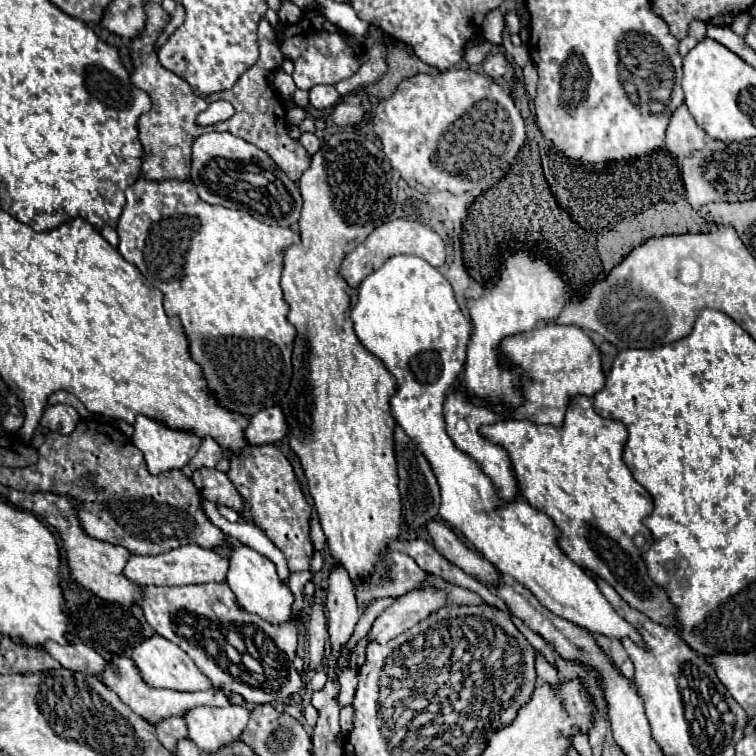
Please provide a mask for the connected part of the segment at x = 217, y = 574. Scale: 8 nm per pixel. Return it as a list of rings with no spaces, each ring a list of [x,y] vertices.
[[[179,546],[167,554],[159,556],[131,556],[123,568],[123,574],[137,586],[157,584],[157,586],[183,586],[183,584],[205,584],[205,582],[223,582],[227,576],[229,562],[215,550],[201,546]]]

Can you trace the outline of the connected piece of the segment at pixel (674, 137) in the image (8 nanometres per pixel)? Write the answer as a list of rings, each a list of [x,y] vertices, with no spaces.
[[[685,104],[679,106],[671,116],[665,142],[667,150],[677,158],[693,154],[695,150],[703,150],[703,146],[707,144],[705,130],[697,126]]]

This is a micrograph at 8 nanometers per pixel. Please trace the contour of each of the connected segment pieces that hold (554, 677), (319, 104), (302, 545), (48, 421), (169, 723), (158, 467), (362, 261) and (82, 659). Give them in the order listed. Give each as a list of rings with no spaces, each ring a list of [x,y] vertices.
[[[537,654],[537,676],[539,682],[549,684],[549,686],[557,686],[559,684],[559,674],[553,666],[549,666],[549,662],[543,658],[543,654]]]
[[[313,86],[309,90],[309,102],[313,108],[323,110],[323,108],[331,108],[339,102],[339,94],[333,86]]]
[[[275,444],[267,446],[245,446],[239,454],[233,454],[231,468],[227,472],[229,480],[243,498],[241,518],[247,524],[261,528],[271,542],[285,554],[291,572],[309,570],[309,560],[313,556],[313,542],[309,538],[309,516],[311,506],[307,504],[301,486],[289,460]]]
[[[69,404],[47,406],[41,420],[39,420],[39,424],[43,428],[49,428],[49,430],[59,432],[59,434],[71,434],[71,430],[75,430],[77,422],[79,422],[79,414]]]
[[[171,716],[171,718],[163,718],[161,722],[153,724],[157,740],[167,748],[167,750],[175,750],[175,744],[179,738],[187,738],[187,726],[185,720],[181,716]]]
[[[139,414],[133,426],[133,444],[143,452],[151,474],[183,468],[201,444],[201,438],[191,430],[173,430],[149,416]]]
[[[395,218],[391,222],[385,222],[381,226],[377,226],[365,242],[361,242],[351,254],[347,254],[339,266],[339,276],[351,286],[357,288],[363,278],[367,278],[371,272],[379,270],[379,266],[383,266],[391,256],[397,254],[411,254],[411,256],[419,256],[423,260],[427,260],[431,266],[439,268],[445,264],[445,244],[439,238],[437,232],[433,232],[431,228],[415,222],[415,220],[403,220],[403,218]]]
[[[43,642],[43,650],[49,652],[55,660],[59,660],[63,668],[73,672],[83,670],[87,674],[99,674],[107,666],[107,660],[99,656],[93,648],[85,646],[83,642],[67,642],[67,644]]]

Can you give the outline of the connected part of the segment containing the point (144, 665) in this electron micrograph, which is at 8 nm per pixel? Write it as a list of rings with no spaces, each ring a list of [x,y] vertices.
[[[159,634],[139,642],[133,648],[131,658],[133,658],[141,678],[153,688],[169,688],[169,690],[179,690],[179,692],[197,692],[197,690],[213,688],[209,678],[195,666],[195,662],[179,646],[175,646],[173,642],[169,642],[167,638],[163,638]]]

